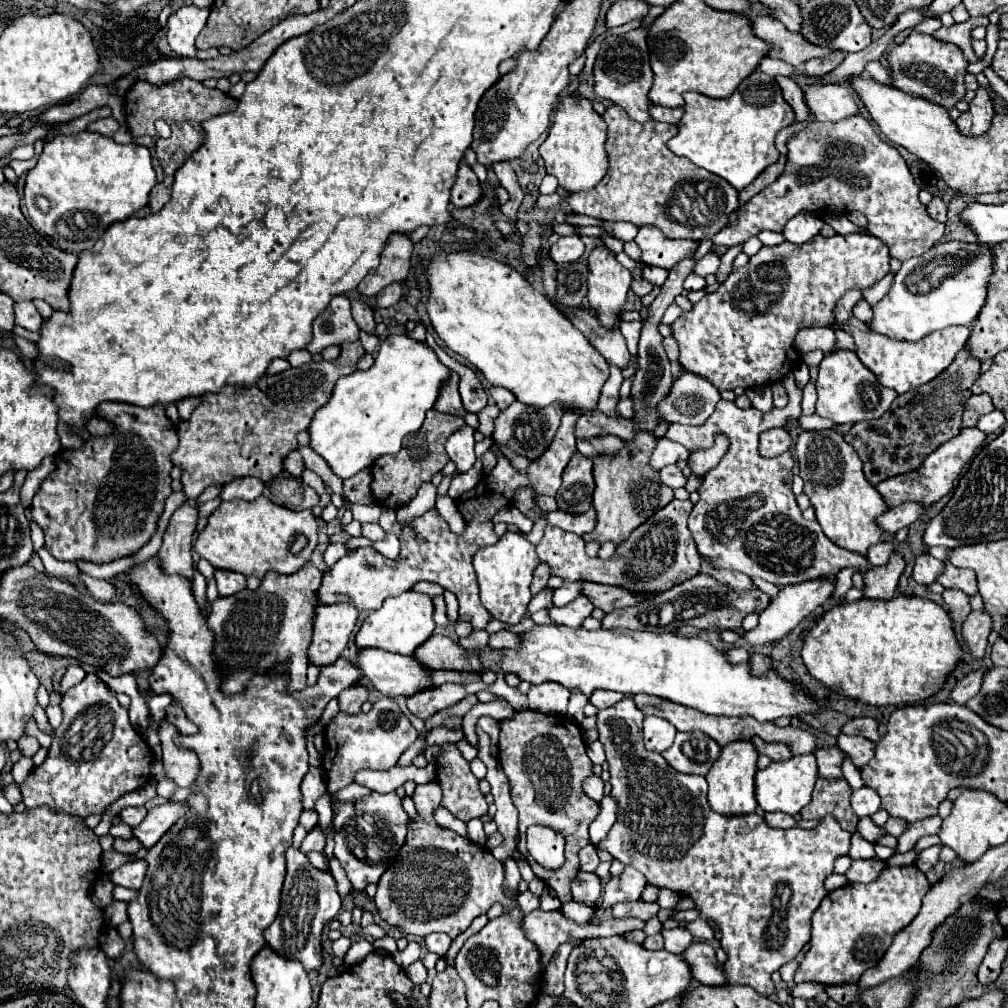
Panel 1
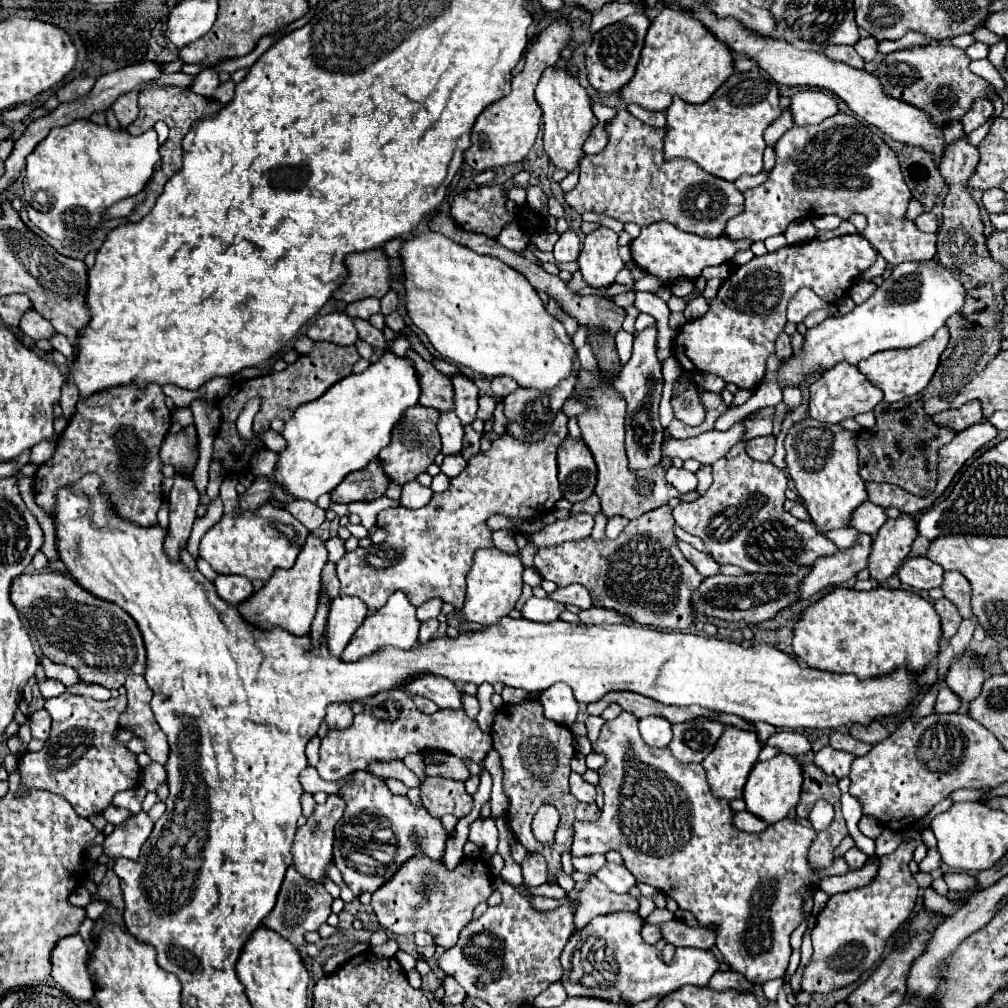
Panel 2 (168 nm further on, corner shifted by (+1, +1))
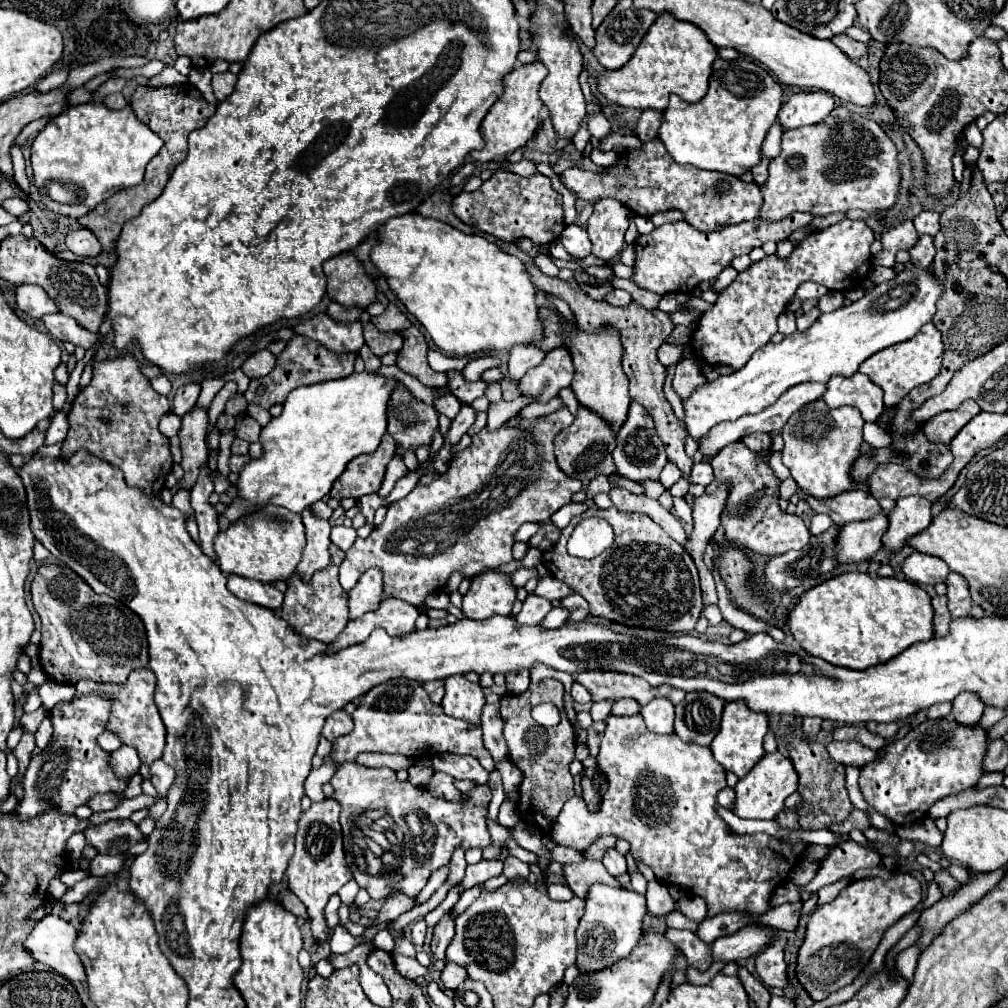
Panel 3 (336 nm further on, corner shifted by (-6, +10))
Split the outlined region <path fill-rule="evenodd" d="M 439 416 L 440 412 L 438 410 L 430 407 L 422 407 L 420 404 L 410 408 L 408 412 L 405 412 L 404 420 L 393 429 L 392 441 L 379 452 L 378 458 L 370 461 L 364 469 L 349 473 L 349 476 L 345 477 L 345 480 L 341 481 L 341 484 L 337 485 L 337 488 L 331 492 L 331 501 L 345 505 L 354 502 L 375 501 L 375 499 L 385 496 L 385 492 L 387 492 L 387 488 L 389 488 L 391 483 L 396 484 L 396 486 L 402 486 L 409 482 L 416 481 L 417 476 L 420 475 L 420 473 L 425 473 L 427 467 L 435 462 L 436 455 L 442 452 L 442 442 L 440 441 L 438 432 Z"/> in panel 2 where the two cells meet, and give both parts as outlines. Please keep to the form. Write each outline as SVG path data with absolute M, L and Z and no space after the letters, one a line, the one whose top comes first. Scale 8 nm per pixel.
M417 404L405 412L404 420L392 431L392 441L379 452L378 460L385 476L390 483L402 486L416 481L420 473L425 473L427 467L435 462L435 457L442 452L442 442L438 432L440 412L430 407Z
M375 458L364 469L349 473L349 476L331 492L331 501L345 505L375 501L385 496L390 484L381 463Z

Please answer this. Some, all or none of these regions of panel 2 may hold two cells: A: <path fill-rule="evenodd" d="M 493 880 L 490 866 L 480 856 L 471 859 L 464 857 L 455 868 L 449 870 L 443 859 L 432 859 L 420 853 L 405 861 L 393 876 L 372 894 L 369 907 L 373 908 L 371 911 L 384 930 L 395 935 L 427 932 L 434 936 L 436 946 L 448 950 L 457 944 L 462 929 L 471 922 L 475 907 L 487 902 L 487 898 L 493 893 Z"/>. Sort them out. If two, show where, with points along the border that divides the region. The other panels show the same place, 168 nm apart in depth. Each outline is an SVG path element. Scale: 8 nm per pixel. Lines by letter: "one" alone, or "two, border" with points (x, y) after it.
A: one

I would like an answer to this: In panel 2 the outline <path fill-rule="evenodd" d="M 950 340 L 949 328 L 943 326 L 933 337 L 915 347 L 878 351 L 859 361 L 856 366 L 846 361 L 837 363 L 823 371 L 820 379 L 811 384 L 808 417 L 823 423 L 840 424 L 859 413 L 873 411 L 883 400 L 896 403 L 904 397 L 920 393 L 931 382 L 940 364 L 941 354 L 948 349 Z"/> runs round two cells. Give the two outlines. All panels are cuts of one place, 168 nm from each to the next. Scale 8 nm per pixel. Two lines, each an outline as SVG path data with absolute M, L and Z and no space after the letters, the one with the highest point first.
M943 326L933 334L933 337L920 345L872 353L869 358L859 361L856 367L871 384L881 389L887 403L896 403L904 397L920 393L927 387L940 364L941 354L950 345L950 340L952 337L949 328Z
M846 361L823 371L820 379L811 384L810 396L808 417L830 424L840 424L841 421L854 418L859 413L873 411L874 407L884 400L881 389L871 384L855 365L850 365Z

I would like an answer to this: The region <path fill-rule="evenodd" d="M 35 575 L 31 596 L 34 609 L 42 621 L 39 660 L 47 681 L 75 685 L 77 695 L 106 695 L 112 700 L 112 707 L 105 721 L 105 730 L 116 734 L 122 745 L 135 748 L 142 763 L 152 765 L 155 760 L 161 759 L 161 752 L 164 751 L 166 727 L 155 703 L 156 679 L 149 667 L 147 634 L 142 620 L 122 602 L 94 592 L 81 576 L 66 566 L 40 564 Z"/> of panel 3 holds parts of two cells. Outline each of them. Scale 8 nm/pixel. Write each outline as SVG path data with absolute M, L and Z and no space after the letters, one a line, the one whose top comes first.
M40 564L35 575L31 596L42 621L39 660L47 681L70 685L83 680L118 684L132 670L149 667L146 630L135 612L111 596L94 592L66 566Z
M150 667L132 670L126 680L118 684L94 680L83 680L75 684L77 695L96 693L106 695L107 699L112 700L109 718L105 721L105 730L116 734L122 745L135 748L140 761L147 765L152 765L155 760L161 759L166 741L166 727L154 698L155 684L155 674Z

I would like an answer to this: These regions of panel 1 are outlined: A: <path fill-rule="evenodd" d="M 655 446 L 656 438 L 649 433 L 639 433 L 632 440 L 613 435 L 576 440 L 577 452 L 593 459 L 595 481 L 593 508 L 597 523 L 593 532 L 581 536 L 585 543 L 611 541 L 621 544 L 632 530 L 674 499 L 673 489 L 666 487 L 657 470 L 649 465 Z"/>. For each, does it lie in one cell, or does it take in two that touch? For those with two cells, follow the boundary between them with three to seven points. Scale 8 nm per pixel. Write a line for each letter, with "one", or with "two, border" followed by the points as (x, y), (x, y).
A: two, border (623, 439), (621, 447), (616, 452), (599, 454), (592, 458)

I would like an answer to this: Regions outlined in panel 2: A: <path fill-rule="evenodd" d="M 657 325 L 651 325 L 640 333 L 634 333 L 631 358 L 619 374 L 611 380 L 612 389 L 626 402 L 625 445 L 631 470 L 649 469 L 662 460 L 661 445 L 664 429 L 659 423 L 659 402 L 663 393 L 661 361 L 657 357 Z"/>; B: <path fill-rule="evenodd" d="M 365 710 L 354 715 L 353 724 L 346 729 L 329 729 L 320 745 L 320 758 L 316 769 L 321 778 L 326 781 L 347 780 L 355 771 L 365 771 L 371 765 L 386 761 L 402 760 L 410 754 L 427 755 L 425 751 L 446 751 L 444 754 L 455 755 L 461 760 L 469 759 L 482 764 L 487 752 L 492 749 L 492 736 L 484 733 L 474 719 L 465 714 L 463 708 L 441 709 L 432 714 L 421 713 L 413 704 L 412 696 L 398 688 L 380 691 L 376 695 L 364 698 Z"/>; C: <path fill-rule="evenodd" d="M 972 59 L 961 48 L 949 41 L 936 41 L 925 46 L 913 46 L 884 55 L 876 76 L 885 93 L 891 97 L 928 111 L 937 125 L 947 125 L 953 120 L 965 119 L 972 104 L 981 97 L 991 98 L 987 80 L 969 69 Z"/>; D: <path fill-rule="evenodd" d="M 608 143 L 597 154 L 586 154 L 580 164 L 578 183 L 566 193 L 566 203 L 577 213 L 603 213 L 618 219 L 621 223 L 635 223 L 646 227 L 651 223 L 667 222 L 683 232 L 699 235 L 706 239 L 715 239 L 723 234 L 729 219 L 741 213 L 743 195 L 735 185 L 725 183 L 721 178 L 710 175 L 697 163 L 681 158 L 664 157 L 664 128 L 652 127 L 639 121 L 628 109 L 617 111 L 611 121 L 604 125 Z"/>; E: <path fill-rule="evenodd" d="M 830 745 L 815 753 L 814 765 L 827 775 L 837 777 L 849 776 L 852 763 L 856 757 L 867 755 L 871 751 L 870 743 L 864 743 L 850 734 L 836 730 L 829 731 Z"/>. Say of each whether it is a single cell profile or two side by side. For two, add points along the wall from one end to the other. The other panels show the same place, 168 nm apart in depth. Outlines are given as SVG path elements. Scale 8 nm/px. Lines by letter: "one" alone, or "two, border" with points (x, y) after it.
A: one
B: one
C: one
D: one
E: two, border (829, 745), (839, 750), (845, 750), (855, 757)

